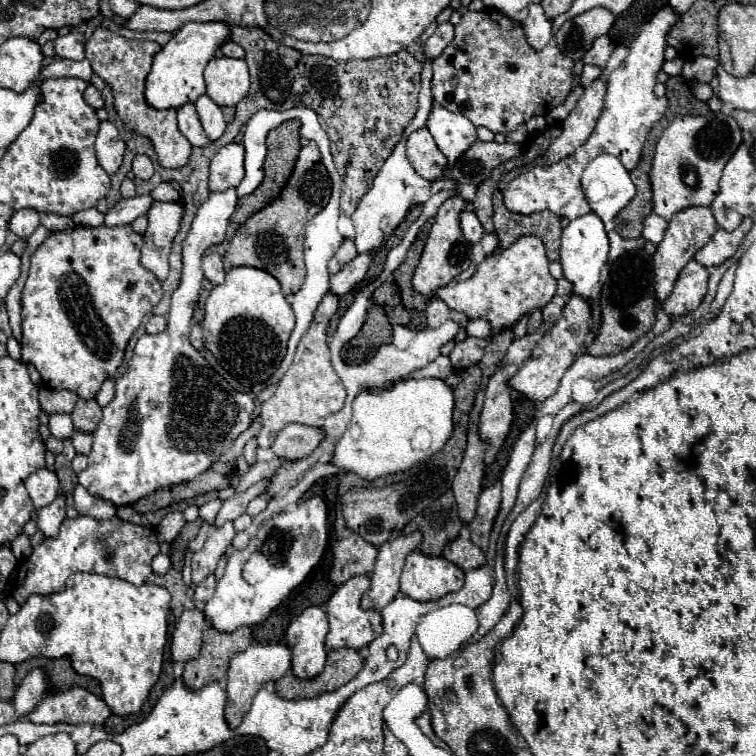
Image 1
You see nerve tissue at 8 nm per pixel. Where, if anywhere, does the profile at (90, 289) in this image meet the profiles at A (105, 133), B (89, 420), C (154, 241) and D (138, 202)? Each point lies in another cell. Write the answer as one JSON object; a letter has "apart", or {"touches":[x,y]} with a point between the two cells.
{"A":"apart","B":{"touches":[86,399]},"C":{"touches":[143,265]},"D":{"touches":[117,225]}}

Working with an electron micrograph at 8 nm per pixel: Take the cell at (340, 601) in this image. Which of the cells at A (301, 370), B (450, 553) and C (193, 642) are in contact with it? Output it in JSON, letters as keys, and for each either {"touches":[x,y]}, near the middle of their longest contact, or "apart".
{"A":"apart","B":"apart","C":"apart"}

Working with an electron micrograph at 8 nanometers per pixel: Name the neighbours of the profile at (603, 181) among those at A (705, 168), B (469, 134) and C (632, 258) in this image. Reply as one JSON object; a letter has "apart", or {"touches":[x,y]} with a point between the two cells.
{"A":"apart","B":"apart","C":"apart"}

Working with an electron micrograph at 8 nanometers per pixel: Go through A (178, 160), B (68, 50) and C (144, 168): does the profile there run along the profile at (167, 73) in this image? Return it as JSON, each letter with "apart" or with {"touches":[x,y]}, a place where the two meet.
{"A":{"touches":[144,88]},"B":"apart","C":"apart"}

